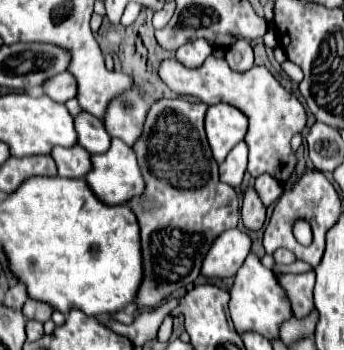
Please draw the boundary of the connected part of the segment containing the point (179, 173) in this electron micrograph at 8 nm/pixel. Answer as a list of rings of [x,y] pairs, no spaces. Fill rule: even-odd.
[[[163,98],[153,102],[147,114],[143,138],[139,138],[139,142],[135,142],[133,146],[139,164],[143,166],[143,176],[147,178],[147,190],[143,192],[143,198],[135,198],[135,202],[129,202],[131,210],[139,218],[143,268],[147,270],[147,278],[139,288],[139,302],[135,302],[139,308],[157,308],[171,292],[193,284],[193,280],[201,274],[203,260],[207,256],[207,250],[213,246],[215,238],[229,228],[237,228],[241,220],[237,192],[219,180],[219,164],[215,162],[205,136],[203,122],[207,108],[209,106],[203,102],[187,102],[183,98]]]

